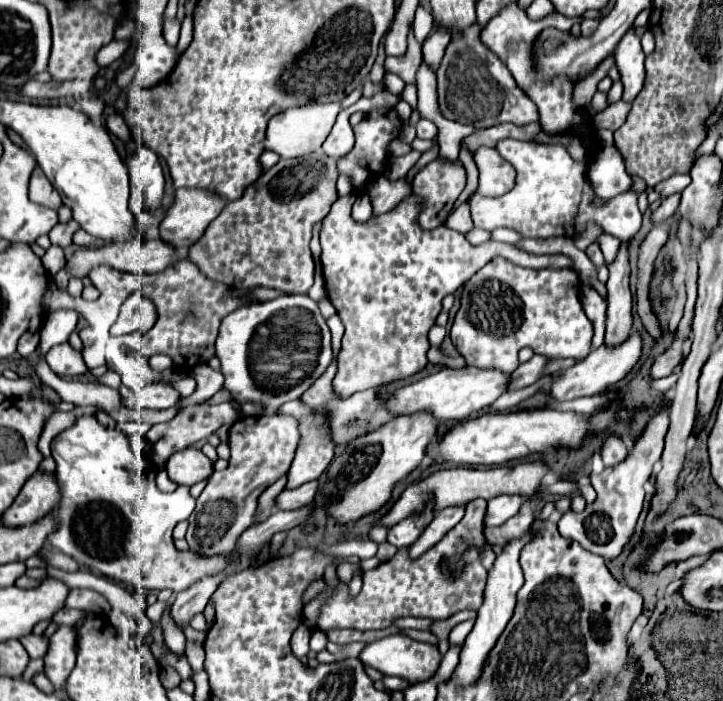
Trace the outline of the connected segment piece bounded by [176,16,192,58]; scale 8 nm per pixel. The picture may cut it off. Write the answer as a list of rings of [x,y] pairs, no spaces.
[[[186,16],[184,18],[184,22],[182,22],[182,32],[180,32],[180,42],[178,42],[178,58],[180,58],[180,54],[188,48],[188,44],[190,44],[190,40],[192,40],[192,18],[190,16]]]

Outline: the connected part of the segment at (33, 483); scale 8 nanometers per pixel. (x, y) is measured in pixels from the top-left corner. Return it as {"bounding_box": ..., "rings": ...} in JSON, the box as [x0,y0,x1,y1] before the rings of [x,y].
{"bounding_box":[4,470,60,526],"rings":[[[38,470],[32,478],[28,478],[26,486],[20,490],[14,504],[4,512],[4,524],[6,526],[26,526],[32,524],[48,510],[56,506],[60,500],[60,488],[56,486],[54,472],[42,472]]]}

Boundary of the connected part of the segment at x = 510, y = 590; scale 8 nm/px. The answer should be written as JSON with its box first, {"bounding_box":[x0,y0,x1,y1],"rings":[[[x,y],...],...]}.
{"bounding_box":[452,528,536,684],"rings":[[[530,528],[522,538],[516,538],[512,542],[506,542],[502,552],[496,556],[494,560],[494,566],[488,570],[488,586],[484,588],[484,602],[478,610],[478,620],[472,628],[472,632],[466,636],[466,642],[464,642],[464,648],[460,652],[460,664],[458,668],[454,670],[452,678],[460,684],[474,684],[482,672],[482,666],[484,666],[484,660],[488,656],[488,652],[492,650],[492,646],[496,644],[498,636],[502,634],[502,630],[506,628],[508,620],[512,618],[512,612],[514,612],[514,604],[516,604],[516,592],[520,590],[522,582],[524,582],[524,576],[520,574],[520,564],[518,564],[518,556],[520,556],[520,550],[536,536],[536,532]]]}

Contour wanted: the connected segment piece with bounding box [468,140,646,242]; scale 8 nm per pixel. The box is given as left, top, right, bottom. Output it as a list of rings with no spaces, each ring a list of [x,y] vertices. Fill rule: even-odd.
[[[502,140],[496,146],[498,154],[508,160],[518,176],[516,186],[500,198],[472,196],[468,200],[472,208],[472,220],[476,228],[492,232],[494,228],[512,228],[522,238],[552,238],[552,236],[576,236],[588,220],[598,222],[606,234],[628,242],[642,224],[636,192],[646,190],[646,184],[634,176],[634,188],[612,200],[602,200],[594,194],[586,176],[586,162],[574,162],[562,144],[526,144],[518,140]]]

